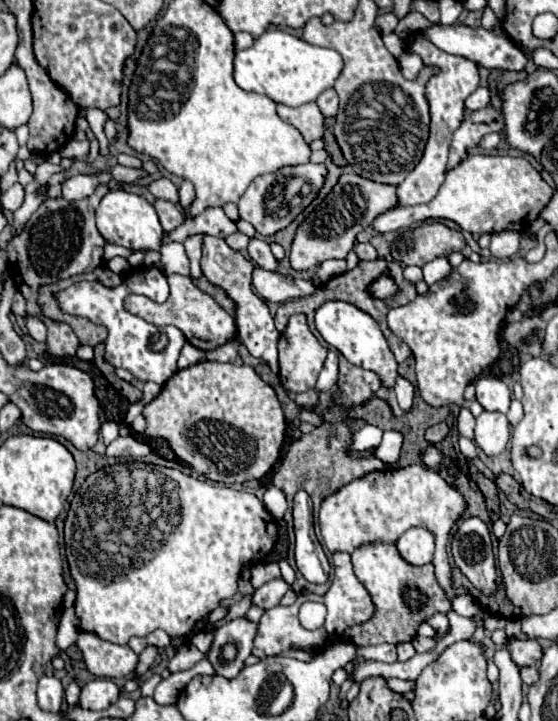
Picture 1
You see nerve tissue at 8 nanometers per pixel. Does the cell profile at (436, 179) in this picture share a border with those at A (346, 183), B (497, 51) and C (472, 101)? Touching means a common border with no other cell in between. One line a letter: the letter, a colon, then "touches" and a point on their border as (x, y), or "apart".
A: touches (396, 196)
B: touches (449, 52)
C: touches (466, 98)

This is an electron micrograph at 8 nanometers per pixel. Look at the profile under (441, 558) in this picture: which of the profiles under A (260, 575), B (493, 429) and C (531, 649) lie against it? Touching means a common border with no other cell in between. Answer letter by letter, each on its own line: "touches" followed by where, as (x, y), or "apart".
A: apart
B: apart
C: apart

